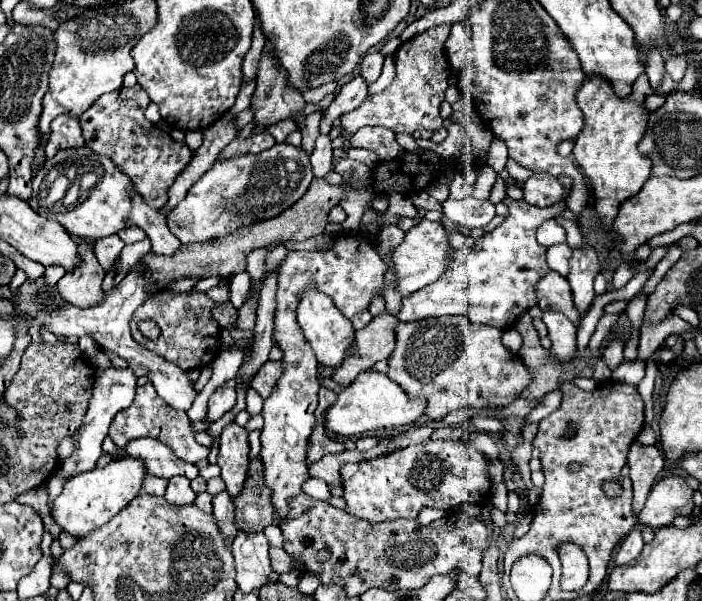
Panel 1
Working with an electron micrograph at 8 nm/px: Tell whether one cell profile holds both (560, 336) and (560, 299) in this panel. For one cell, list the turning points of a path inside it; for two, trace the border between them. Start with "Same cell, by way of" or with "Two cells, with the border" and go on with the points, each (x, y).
Two cells, with the border (544, 312), (558, 311), (559, 313), (563, 313), (563, 315), (565, 315), (567, 319), (570, 319), (576, 325), (576, 328), (578, 328)

